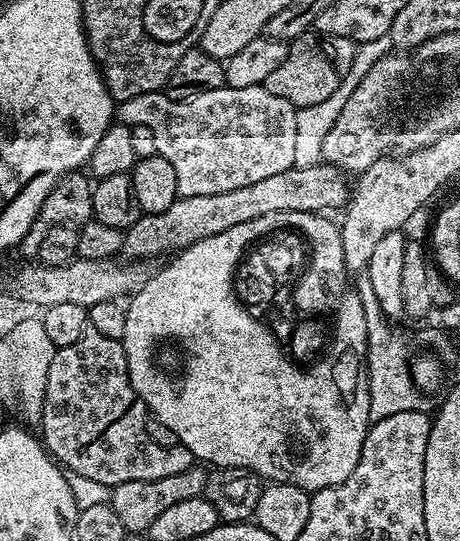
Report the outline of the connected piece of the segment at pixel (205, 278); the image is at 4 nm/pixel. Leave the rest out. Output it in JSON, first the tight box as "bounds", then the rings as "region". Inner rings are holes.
{"bounds":[122,212,370,492],"region":[[[270,212],[270,216],[258,216],[258,220],[246,220],[246,224],[237,224],[234,228],[226,228],[226,232],[218,232],[218,236],[206,236],[206,240],[198,240],[194,244],[190,244],[184,250],[179,251],[171,260],[165,261],[160,271],[153,273],[149,277],[148,282],[141,290],[136,291],[131,295],[130,301],[126,306],[126,332],[122,339],[124,344],[124,351],[126,352],[126,360],[128,361],[128,375],[132,381],[132,387],[136,389],[136,395],[144,401],[145,407],[150,411],[151,417],[162,420],[162,424],[166,424],[174,431],[174,436],[178,436],[181,446],[185,446],[192,454],[193,459],[199,460],[201,463],[207,464],[212,468],[223,468],[226,466],[233,466],[235,470],[251,470],[253,474],[259,476],[261,479],[267,480],[269,483],[285,482],[291,486],[297,486],[309,492],[315,492],[322,488],[330,488],[334,484],[342,484],[342,480],[346,480],[346,476],[350,476],[350,472],[354,472],[354,468],[358,464],[358,456],[362,456],[362,444],[368,435],[368,428],[370,425],[370,388],[368,387],[368,337],[366,336],[366,316],[362,316],[362,304],[360,303],[359,293],[354,289],[348,290],[348,278],[350,272],[346,268],[346,256],[342,256],[342,236],[340,235],[339,225],[334,221],[331,222],[331,217],[324,214],[311,214],[310,212]],[[272,226],[300,226],[300,230],[308,230],[308,238],[312,238],[312,246],[316,246],[316,266],[311,266],[308,270],[308,278],[304,278],[304,286],[300,286],[300,311],[305,315],[312,316],[317,312],[324,312],[320,310],[336,310],[336,326],[334,322],[334,329],[330,334],[330,341],[327,350],[323,355],[311,363],[307,368],[303,365],[292,361],[291,357],[276,343],[276,338],[259,322],[259,317],[251,314],[240,314],[240,310],[236,310],[236,302],[232,302],[232,294],[228,294],[228,270],[232,270],[232,262],[236,262],[236,254],[240,254],[240,250],[244,250],[244,242],[248,242],[248,238],[256,238],[256,234],[264,234],[264,230],[272,230]]]}

